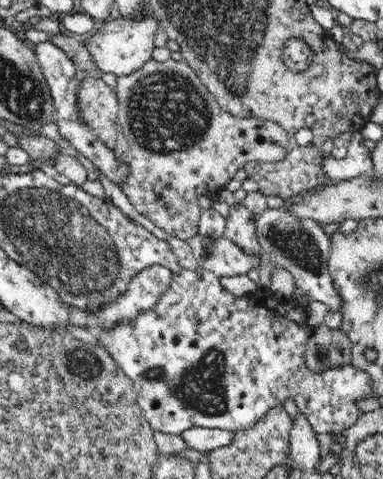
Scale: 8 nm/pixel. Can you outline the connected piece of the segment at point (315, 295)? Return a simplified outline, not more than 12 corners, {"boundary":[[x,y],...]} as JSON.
{"boundary":[[285,206],[256,215],[261,252],[307,295],[341,311],[330,238]]}

